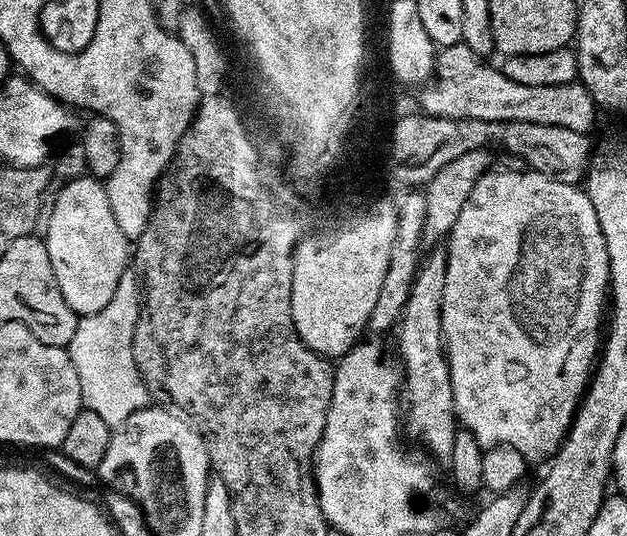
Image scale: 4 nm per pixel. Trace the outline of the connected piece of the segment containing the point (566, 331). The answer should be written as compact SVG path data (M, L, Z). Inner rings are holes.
M503 168L502 173L491 171L483 175L478 180L476 187L472 187L472 195L468 195L468 203L464 203L460 215L456 218L456 223L452 227L449 237L444 241L446 250L446 258L448 259L448 276L444 279L444 303L442 304L442 341L446 345L446 358L448 359L448 367L450 368L450 378L452 379L452 395L454 396L454 415L463 429L472 431L472 435L476 437L476 443L480 443L483 450L491 449L497 445L507 445L516 451L520 451L520 455L524 455L527 463L534 461L549 462L550 458L558 452L558 448L562 445L562 440L566 438L566 434L570 431L570 422L573 421L575 413L578 412L578 406L588 388L588 382L592 377L592 370L596 365L596 358L600 353L600 335L598 339L598 328L604 325L604 307L602 304L608 301L608 286L610 284L610 268L608 267L608 247L604 243L604 235L600 231L600 222L596 219L596 210L592 207L592 199L588 199L585 188L569 185L569 180L563 179L558 175L551 175L541 171L519 171L516 169Z

